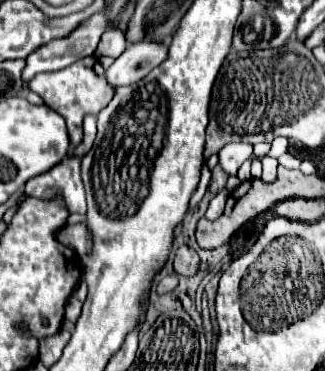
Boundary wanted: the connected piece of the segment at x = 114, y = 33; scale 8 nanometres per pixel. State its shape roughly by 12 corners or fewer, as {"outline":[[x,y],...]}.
{"outline":[[118,20],[102,34],[100,56],[116,58],[126,50]]}

